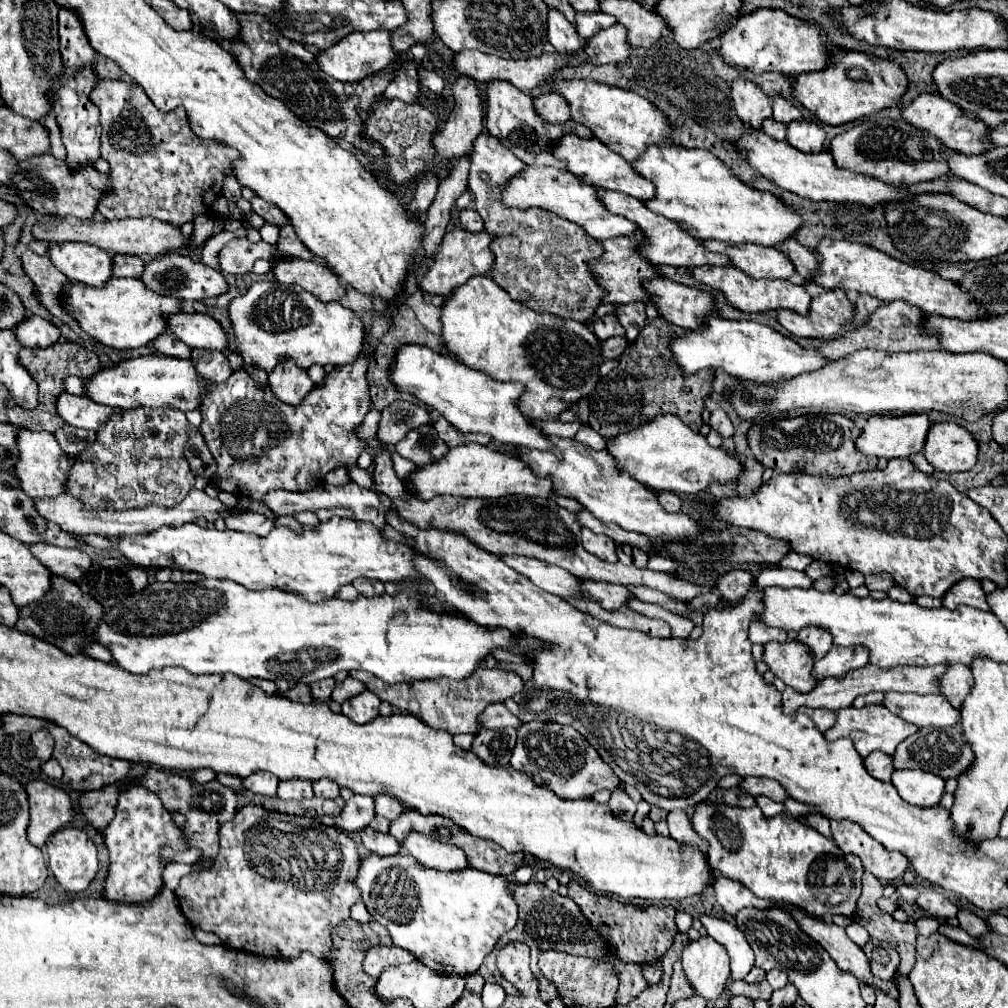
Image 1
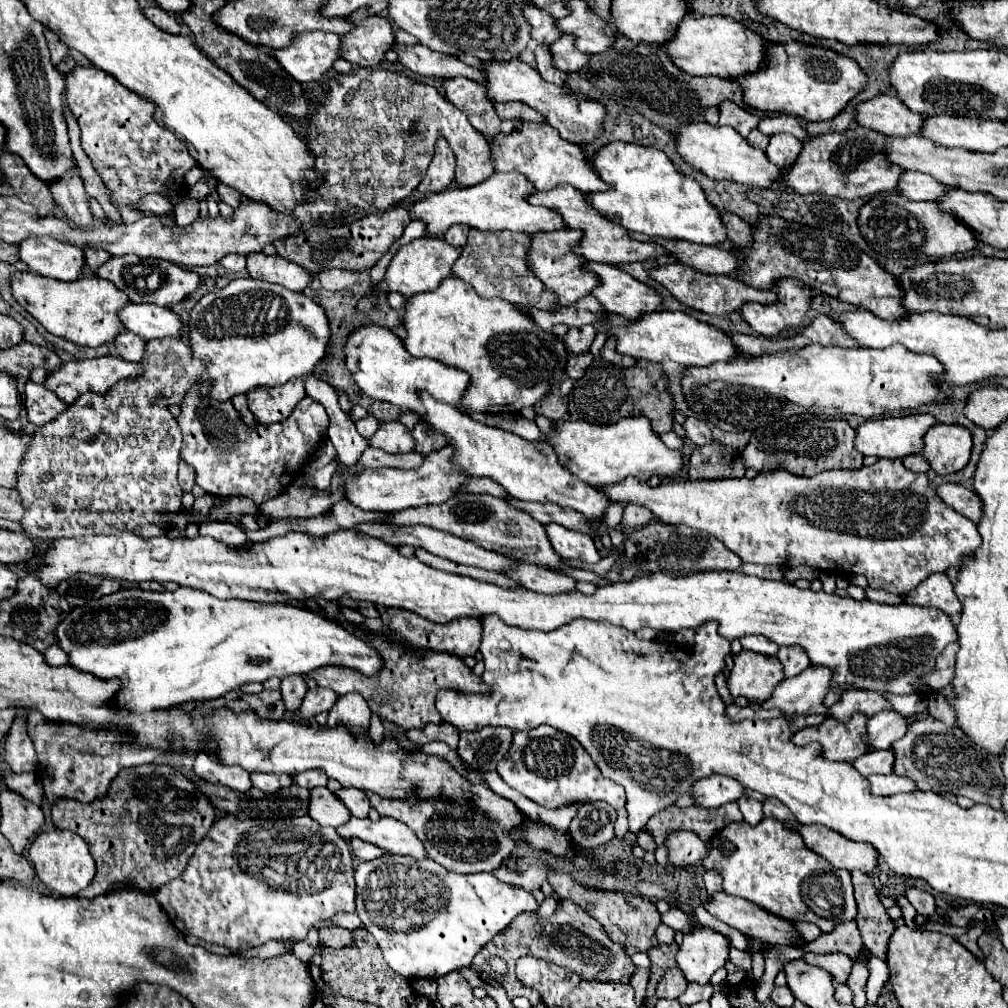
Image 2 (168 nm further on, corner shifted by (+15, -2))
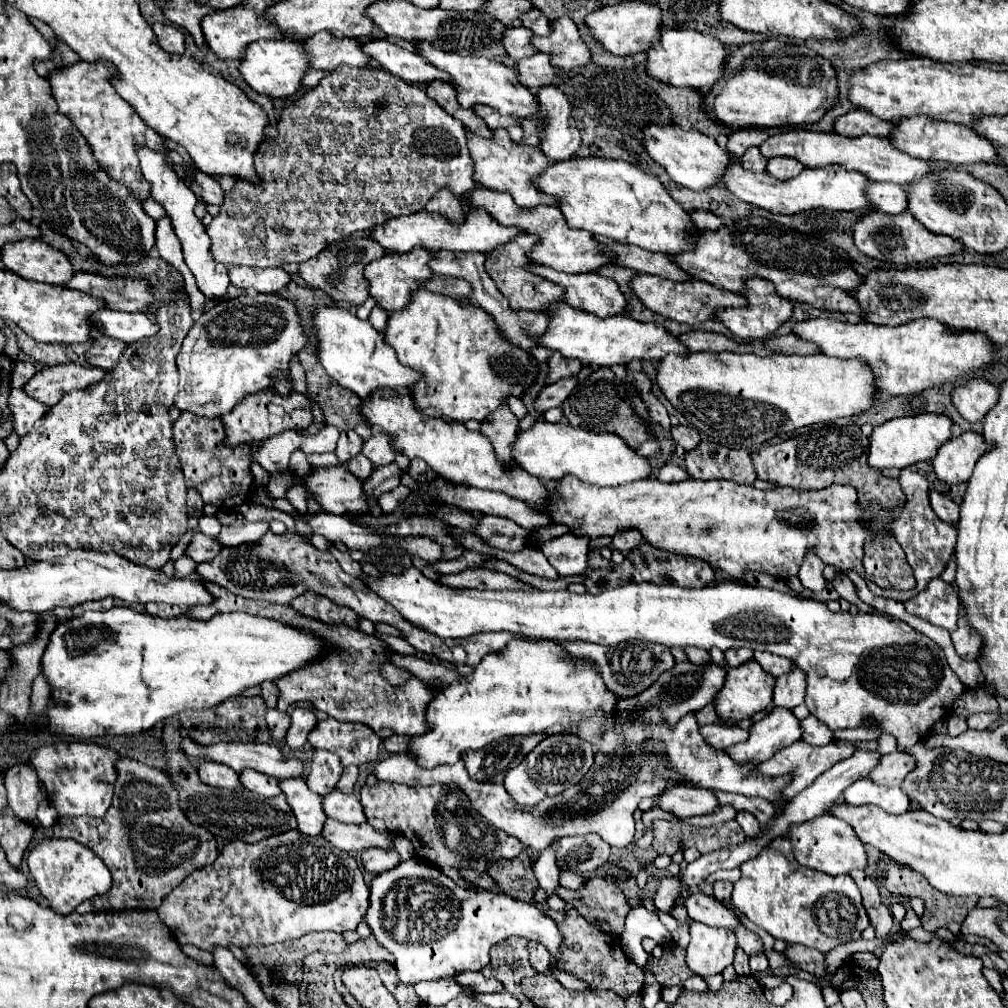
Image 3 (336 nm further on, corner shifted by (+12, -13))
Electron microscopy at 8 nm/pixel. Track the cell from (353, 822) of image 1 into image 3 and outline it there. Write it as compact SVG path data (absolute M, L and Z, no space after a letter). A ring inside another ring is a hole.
M283 779L281 791L287 795L291 809L295 811L299 831L305 835L321 835L323 823L327 821L327 813L323 809L323 799L311 793L303 779Z

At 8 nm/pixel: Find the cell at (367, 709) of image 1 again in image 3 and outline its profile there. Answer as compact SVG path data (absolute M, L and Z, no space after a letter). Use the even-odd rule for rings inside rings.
M329 717L315 725L315 731L309 735L309 743L315 749L335 753L345 767L359 767L377 759L381 739L363 723L343 723Z

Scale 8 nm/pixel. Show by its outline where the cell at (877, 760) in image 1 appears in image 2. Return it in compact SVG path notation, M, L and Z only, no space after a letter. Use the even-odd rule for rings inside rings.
M888 748L888 750L872 750L862 754L854 762L854 768L866 778L870 774L890 774L892 764L894 764L894 752L892 748Z

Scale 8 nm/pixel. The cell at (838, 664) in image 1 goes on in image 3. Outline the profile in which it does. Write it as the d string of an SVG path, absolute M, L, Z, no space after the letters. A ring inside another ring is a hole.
M773 707L765 719L757 721L751 727L751 735L747 743L737 743L731 749L725 749L735 761L757 761L763 763L771 759L779 749L795 743L801 739L803 729L799 719L793 715L791 709Z

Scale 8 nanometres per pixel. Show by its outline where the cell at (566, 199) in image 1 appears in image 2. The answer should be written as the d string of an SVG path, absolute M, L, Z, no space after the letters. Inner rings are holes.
M504 172L504 174L492 174L488 180L470 186L470 188L454 188L440 194L430 194L418 202L414 202L408 212L412 220L420 220L426 224L426 236L442 236L450 226L462 224L468 228L476 228L480 232L500 232L500 230L512 230L512 232L524 232L524 234L536 234L536 232L548 232L564 228L562 218L542 206L532 206L524 198L534 194L532 184L518 172Z

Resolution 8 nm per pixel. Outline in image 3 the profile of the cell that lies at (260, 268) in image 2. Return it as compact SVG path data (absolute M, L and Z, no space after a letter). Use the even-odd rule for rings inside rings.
M229 267L229 279L239 289L253 289L257 293L277 293L291 281L283 269L259 267Z

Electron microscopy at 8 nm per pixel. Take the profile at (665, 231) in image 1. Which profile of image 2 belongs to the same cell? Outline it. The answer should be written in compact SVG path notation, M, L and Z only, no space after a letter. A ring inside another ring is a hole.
M558 184L556 188L550 188L550 190L544 190L544 192L536 192L536 194L528 196L528 200L534 206L546 206L550 210L556 210L562 216L562 220L564 220L564 224L568 228L572 228L572 230L580 228L582 240L572 246L572 252L582 256L588 262L626 264L626 262L640 262L640 260L648 260L648 258L668 256L666 250L656 246L656 244L646 244L646 242L632 240L628 236L626 228L622 228L618 222L610 222L606 216L602 216L600 212L590 208L590 204L586 202L586 194L576 190L576 188L572 188L570 184Z

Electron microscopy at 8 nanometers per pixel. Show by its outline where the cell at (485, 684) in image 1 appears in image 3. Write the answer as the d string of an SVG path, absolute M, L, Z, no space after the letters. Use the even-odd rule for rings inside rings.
M207 583L207 589L215 595L215 603L207 607L193 607L187 615L197 619L209 619L215 613L227 613L227 611L243 611L249 615L259 617L271 617L281 623L291 623L295 627L307 627L311 631L319 631L319 635L325 635L327 639L335 639L339 647L347 647L347 655L331 655L331 659L325 659L323 663L317 663L315 667L305 667L303 671L297 671L295 675L287 675L287 679L277 679L279 687L279 703L277 707L285 711L295 701L311 701L315 709L327 713L329 717L335 717L339 721L355 721L371 727L381 739L387 739L391 735L423 735L427 731L427 705L437 697L439 687L433 687L427 681L421 681L419 677L409 677L403 685L391 685L387 679L381 677L383 663L391 663L389 655L393 651L387 647L385 641L381 641L377 635L367 635L359 629L351 629L347 625L327 625L317 619L305 617L297 613L291 605L277 605L269 601L253 601L239 595L233 595L231 591L225 591L223 587L215 583Z

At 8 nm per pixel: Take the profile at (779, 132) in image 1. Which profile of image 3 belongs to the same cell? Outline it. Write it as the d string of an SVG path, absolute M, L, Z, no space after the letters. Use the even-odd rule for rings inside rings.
M749 147L741 157L741 165L745 171L765 171L767 159L761 155L759 147Z

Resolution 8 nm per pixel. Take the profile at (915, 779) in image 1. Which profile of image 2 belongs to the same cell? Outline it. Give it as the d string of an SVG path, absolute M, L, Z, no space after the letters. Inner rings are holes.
M888 774L888 776L868 776L870 782L870 792L874 796L892 796L892 794L902 794L902 792L914 792L916 784L904 776Z

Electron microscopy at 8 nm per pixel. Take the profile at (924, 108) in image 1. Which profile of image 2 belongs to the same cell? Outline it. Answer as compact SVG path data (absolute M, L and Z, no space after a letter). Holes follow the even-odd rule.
M892 92L860 102L854 110L856 110L854 122L858 126L878 130L888 136L920 134L926 120L926 116L910 112Z

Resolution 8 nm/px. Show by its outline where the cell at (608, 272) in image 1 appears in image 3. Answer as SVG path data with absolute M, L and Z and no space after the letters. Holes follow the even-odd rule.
M531 233L519 235L507 247L499 247L499 249L487 253L485 267L487 267L489 275L491 275L491 279L495 281L497 289L509 299L509 305L513 309L545 313L553 303L563 303L565 301L565 291L563 291L563 287L559 287L559 285L555 285L555 283L551 283L547 279L541 279L539 275L527 271L527 267L533 265L533 261L529 259L527 253L537 243L539 243L537 235L531 235Z

